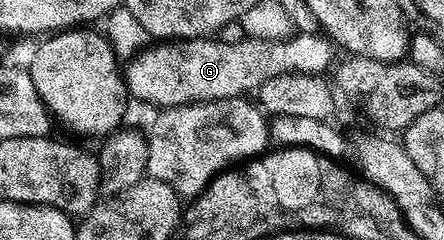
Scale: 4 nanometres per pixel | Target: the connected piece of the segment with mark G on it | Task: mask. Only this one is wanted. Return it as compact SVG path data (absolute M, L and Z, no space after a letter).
M299 34L292 35L289 40L252 40L246 38L245 40L234 43L233 45L226 45L217 38L200 38L198 40L172 40L170 42L155 42L150 46L138 52L137 55L132 56L125 64L125 85L127 87L130 99L132 101L140 100L143 104L156 104L156 109L162 110L165 108L179 108L183 104L204 104L210 100L228 100L234 96L243 98L248 94L254 93L260 84L264 84L269 78L273 78L277 74L285 72L314 72L316 74L326 73L326 68L332 67L331 64L331 48L333 44L326 35L318 34L319 36L299 36Z

